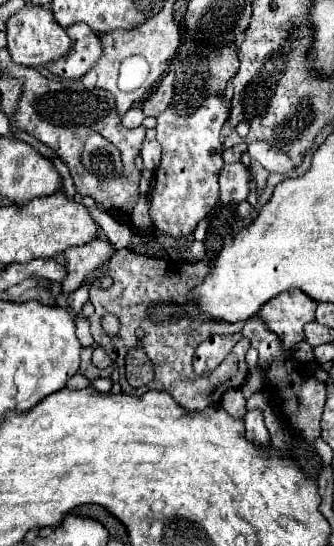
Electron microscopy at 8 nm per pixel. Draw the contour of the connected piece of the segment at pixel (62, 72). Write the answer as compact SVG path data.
M74 24L66 32L72 40L72 50L58 62L52 62L48 70L60 78L76 80L94 68L102 54L102 42L86 24Z

